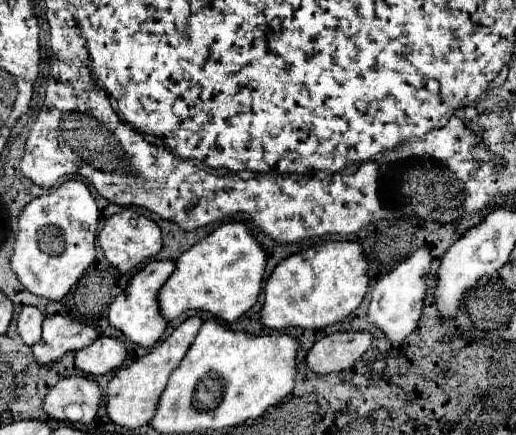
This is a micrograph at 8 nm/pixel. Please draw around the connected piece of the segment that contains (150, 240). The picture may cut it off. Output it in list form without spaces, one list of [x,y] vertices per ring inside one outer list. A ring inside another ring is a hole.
[[[127,209],[127,211],[123,211],[119,215],[113,215],[105,221],[103,229],[99,231],[99,245],[103,249],[105,259],[115,269],[119,269],[119,273],[125,275],[133,267],[137,267],[137,265],[149,261],[151,257],[155,257],[163,247],[163,239],[161,239],[161,229],[153,219]]]

